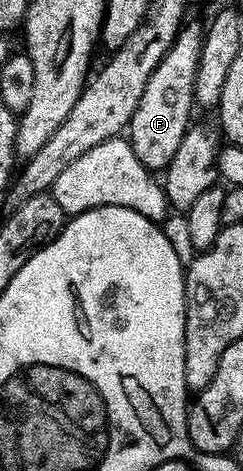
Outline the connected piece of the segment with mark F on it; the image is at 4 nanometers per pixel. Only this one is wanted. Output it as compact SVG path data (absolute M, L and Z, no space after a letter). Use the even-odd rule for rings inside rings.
M186 22L177 32L173 47L155 65L155 71L139 97L139 105L127 128L127 140L133 147L135 157L149 172L161 173L168 167L179 141L191 125L189 114L195 110L193 85L195 83L198 59L203 52L203 27Z

